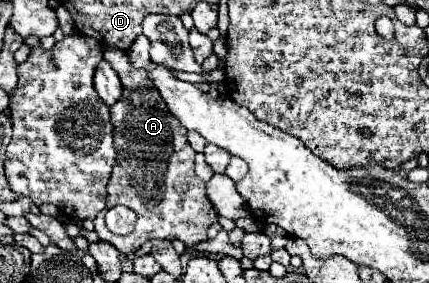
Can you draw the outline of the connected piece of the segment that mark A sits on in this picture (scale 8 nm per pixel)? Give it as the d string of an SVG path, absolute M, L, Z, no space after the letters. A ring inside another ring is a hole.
M106 47L104 59L114 67L124 87L122 97L110 107L116 163L108 181L106 209L114 205L128 205L136 211L138 221L128 237L120 237L108 231L104 225L104 215L100 213L94 219L96 233L102 241L110 241L120 253L126 255L140 249L148 239L178 239L186 247L206 241L208 227L218 221L218 213L206 197L204 183L194 173L196 153L186 139L186 127L182 127L168 111L164 99L148 77L148 71L130 65L126 51ZM170 203L172 211L166 211Z

